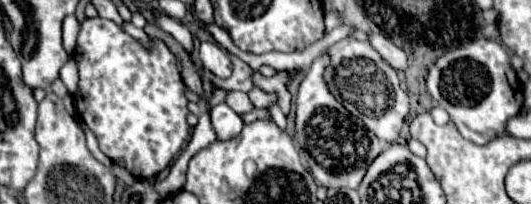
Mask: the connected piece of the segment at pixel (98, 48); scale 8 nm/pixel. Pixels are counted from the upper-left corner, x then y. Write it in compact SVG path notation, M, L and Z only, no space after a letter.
M95 17L81 23L75 61L79 67L79 89L73 95L73 103L79 117L95 133L101 151L109 155L115 165L127 169L135 179L153 179L157 173L169 167L189 137L189 111L187 99L183 95L185 83L177 71L175 55L167 49L167 45L155 39L155 47L145 49L131 35L121 31L113 21Z

